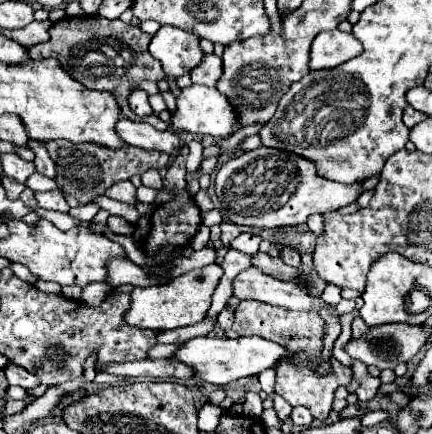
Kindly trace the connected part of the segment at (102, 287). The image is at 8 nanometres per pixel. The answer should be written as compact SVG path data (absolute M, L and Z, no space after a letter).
M93 282L93 284L89 284L89 286L83 288L81 300L85 300L87 306L99 306L109 292L111 292L111 286L109 284L105 284L105 282L97 282L95 284Z

